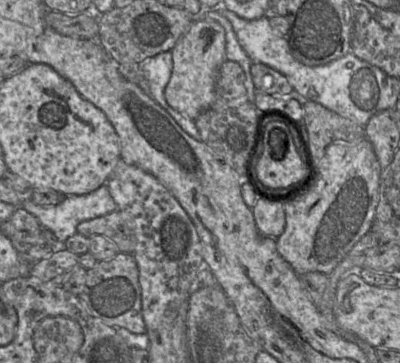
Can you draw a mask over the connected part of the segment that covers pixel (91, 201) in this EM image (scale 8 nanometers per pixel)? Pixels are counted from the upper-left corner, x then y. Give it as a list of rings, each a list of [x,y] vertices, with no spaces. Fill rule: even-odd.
[[[106,185],[88,194],[66,196],[54,206],[40,206],[26,200],[22,207],[37,218],[42,228],[53,232],[61,245],[77,233],[76,228],[80,222],[117,210]]]

